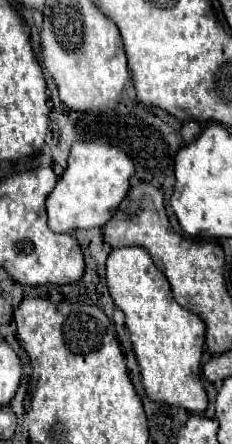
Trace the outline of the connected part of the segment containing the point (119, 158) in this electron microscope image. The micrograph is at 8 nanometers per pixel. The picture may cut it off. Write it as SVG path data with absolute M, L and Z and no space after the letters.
M102 140L74 142L68 156L68 166L46 198L50 230L74 232L76 228L102 228L124 200L132 174L134 162L122 148Z

